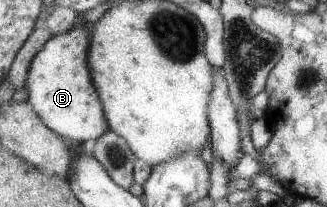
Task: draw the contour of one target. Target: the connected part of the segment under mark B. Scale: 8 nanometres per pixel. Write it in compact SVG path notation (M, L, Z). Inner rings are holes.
M85 23L55 34L42 46L30 64L25 81L27 102L43 122L58 135L82 144L101 138L110 128L99 90L90 69L90 50L93 24Z

